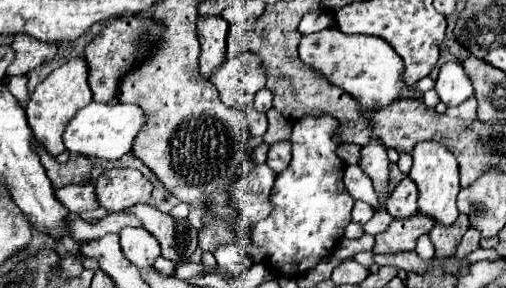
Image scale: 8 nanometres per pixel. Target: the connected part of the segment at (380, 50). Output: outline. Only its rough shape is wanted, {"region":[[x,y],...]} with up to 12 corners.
{"region":[[327,28],[299,58],[359,108],[401,96],[401,56],[377,36]]}

